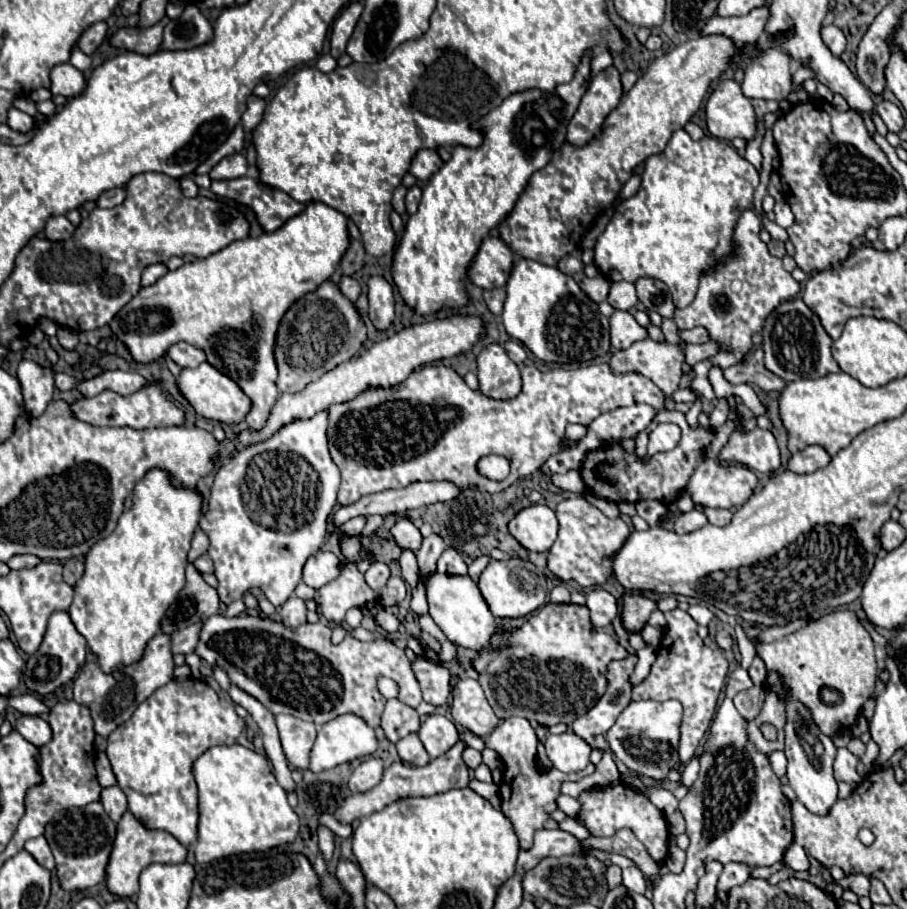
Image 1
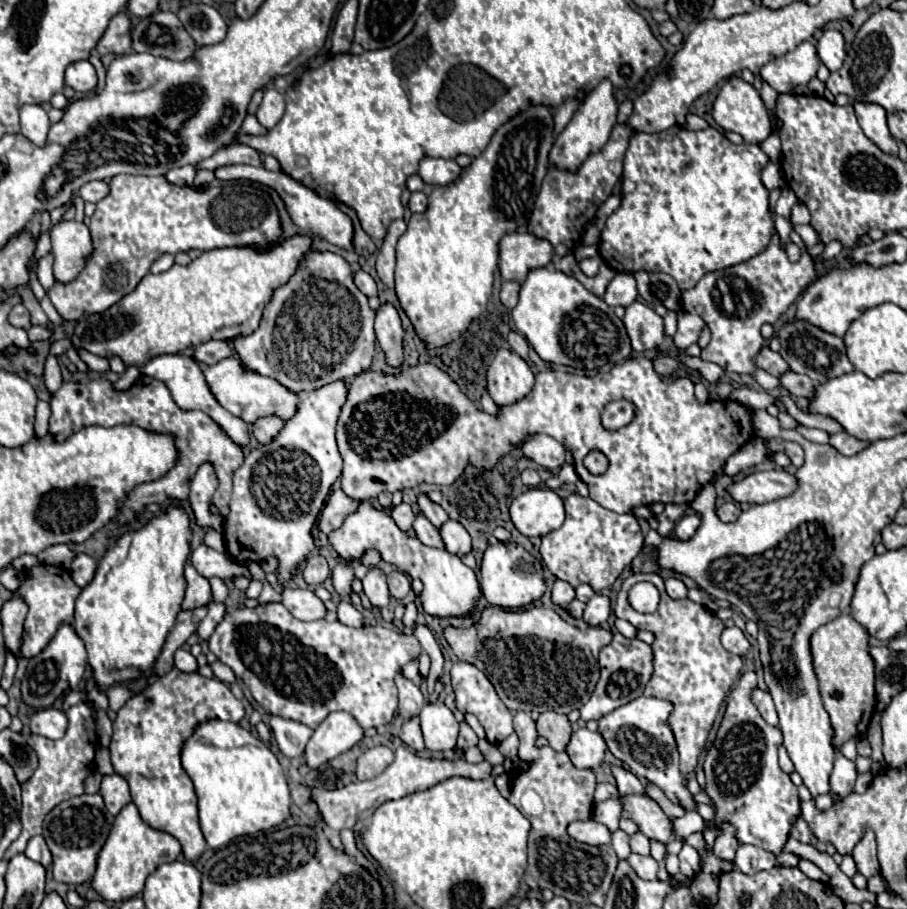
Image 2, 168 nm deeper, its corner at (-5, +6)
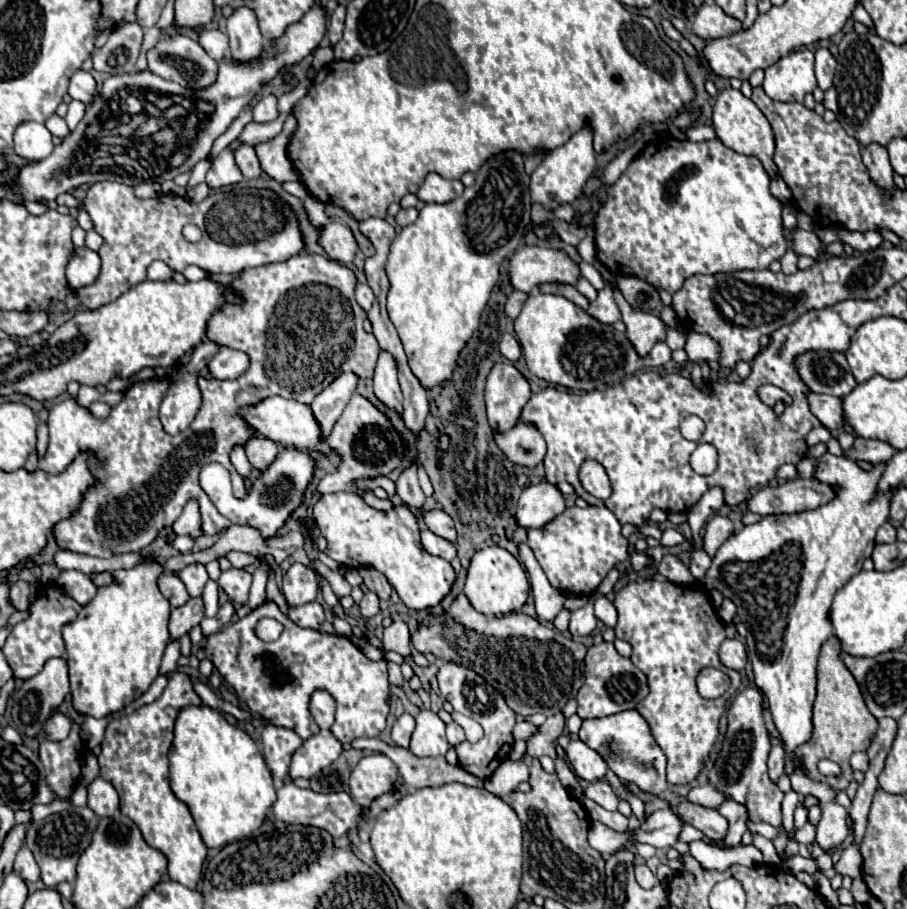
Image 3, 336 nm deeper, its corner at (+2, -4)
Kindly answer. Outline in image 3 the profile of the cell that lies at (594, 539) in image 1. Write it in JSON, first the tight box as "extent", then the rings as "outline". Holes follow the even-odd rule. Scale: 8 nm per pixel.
{"extent":[527,506,627,596],"outline":[[[607,506],[565,508],[553,522],[541,530],[527,530],[527,544],[533,550],[549,582],[573,596],[587,596],[597,590],[611,568],[627,560],[627,540],[621,536],[621,524]]]}

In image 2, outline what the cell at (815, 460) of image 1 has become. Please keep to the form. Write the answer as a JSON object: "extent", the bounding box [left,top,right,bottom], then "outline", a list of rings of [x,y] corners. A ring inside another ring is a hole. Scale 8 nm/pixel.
{"extent":[830,432,868,456],"outline":[[[836,432],[836,434],[830,434],[830,442],[832,448],[836,448],[840,454],[844,456],[854,456],[856,452],[860,452],[862,448],[868,446],[868,442],[860,442],[860,440],[854,440],[850,434],[846,432]]]}

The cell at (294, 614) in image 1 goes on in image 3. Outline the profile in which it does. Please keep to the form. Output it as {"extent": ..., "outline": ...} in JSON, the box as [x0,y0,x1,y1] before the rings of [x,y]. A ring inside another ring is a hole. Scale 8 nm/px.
{"extent":[289,602,325,630],"outline":[[[307,602],[303,606],[297,608],[289,608],[289,618],[301,626],[301,628],[311,628],[311,630],[319,630],[321,624],[325,622],[325,614],[319,602]]]}

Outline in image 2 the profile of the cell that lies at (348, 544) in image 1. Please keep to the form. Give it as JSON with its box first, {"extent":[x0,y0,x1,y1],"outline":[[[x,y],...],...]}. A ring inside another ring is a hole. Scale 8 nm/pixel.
{"extent":[328,502,482,618],"outline":[[[362,502],[354,514],[346,516],[342,528],[328,534],[328,540],[342,560],[360,560],[368,548],[376,548],[382,554],[382,560],[392,562],[398,570],[406,572],[410,578],[422,580],[424,590],[420,600],[424,612],[430,616],[466,618],[474,614],[478,606],[482,590],[472,568],[468,568],[458,556],[448,554],[446,550],[424,546],[412,532],[408,534],[400,532],[392,516],[388,516],[386,510],[374,508],[370,502]]]}

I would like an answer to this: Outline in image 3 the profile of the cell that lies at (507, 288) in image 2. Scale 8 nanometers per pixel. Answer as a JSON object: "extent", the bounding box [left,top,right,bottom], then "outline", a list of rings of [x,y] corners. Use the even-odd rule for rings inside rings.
{"extent":[505,290,527,320],"outline":[[[515,290],[515,292],[507,298],[505,312],[507,312],[507,316],[509,316],[509,318],[513,318],[513,320],[517,318],[517,314],[521,312],[521,306],[523,306],[525,298],[527,298],[527,294],[525,294],[525,292],[519,292],[519,290]]]}

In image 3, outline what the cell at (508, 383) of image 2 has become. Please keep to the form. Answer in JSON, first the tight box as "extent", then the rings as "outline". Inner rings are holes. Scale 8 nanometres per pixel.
{"extent":[485,362,531,432],"outline":[[[497,362],[485,384],[485,404],[489,426],[495,432],[511,430],[531,396],[529,382],[511,362]]]}

